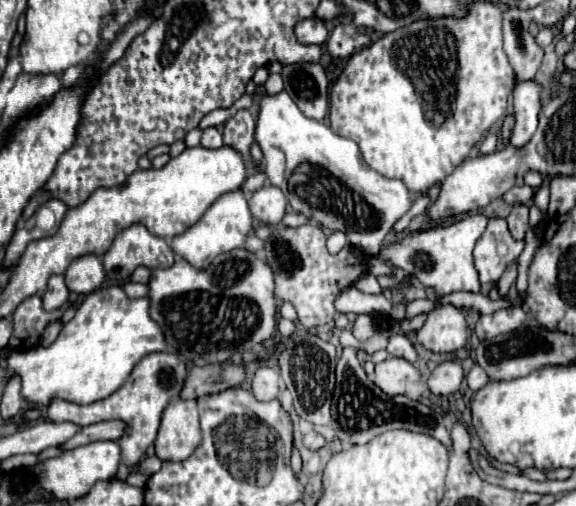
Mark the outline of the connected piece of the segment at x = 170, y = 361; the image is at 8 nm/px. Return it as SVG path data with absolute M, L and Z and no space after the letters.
M152 352L134 366L128 380L108 398L86 404L86 406L72 404L66 400L54 400L48 406L48 418L52 422L74 422L78 426L88 426L88 424L96 424L96 422L104 422L104 420L124 420L124 424L126 424L124 436L120 436L120 440L118 440L118 444L122 448L122 464L136 466L142 460L142 456L146 454L148 446L154 444L158 428L160 428L162 412L166 410L170 400L180 396L186 376L188 376L186 364L182 362L182 358L178 354Z

